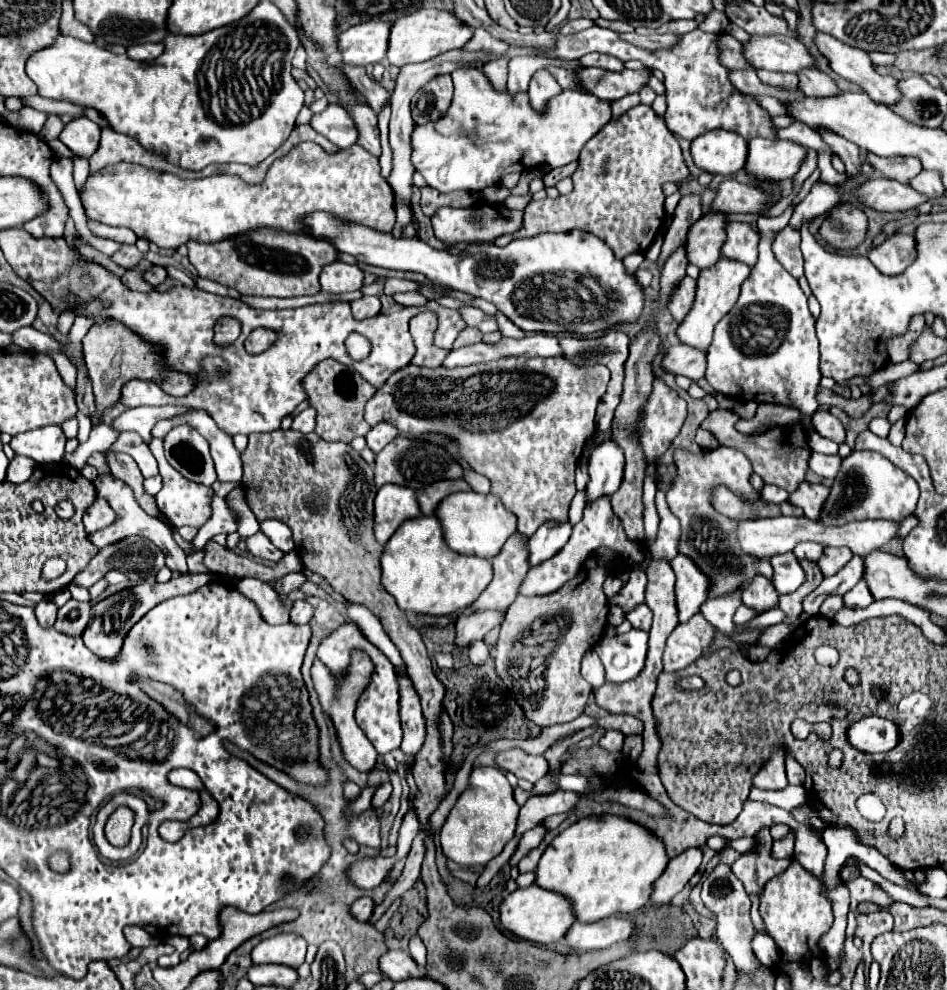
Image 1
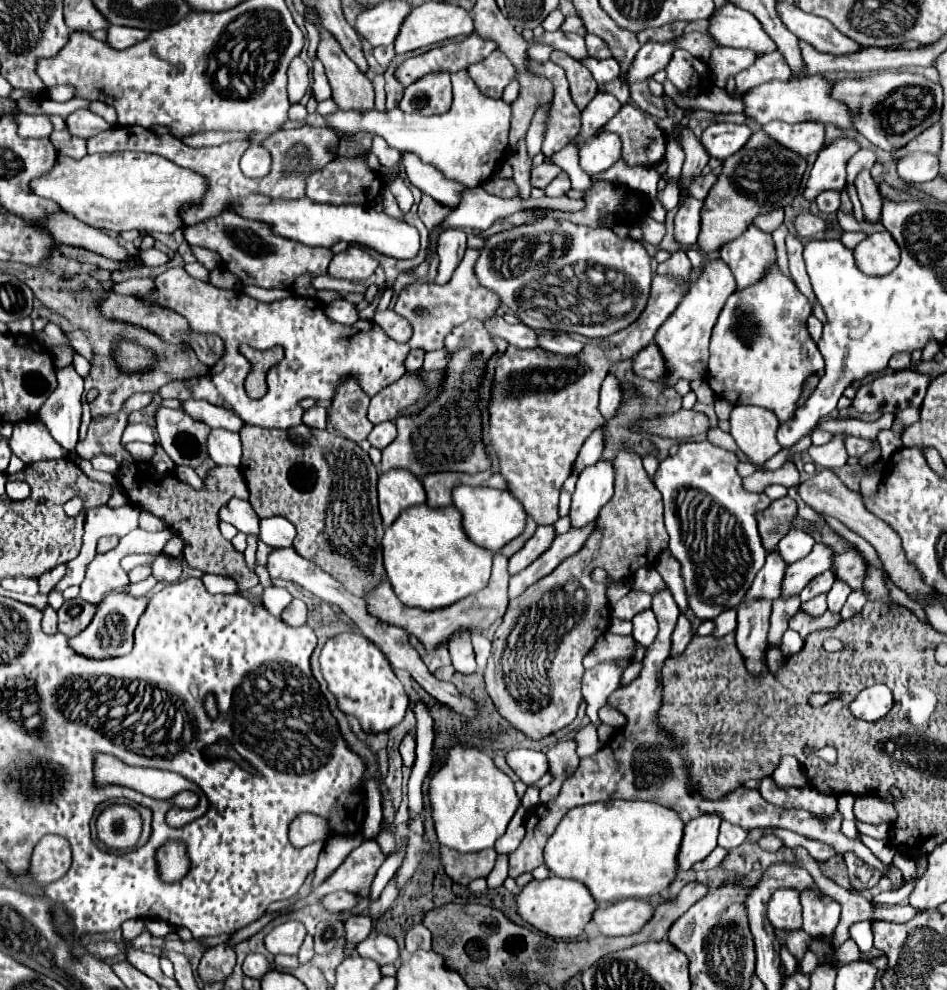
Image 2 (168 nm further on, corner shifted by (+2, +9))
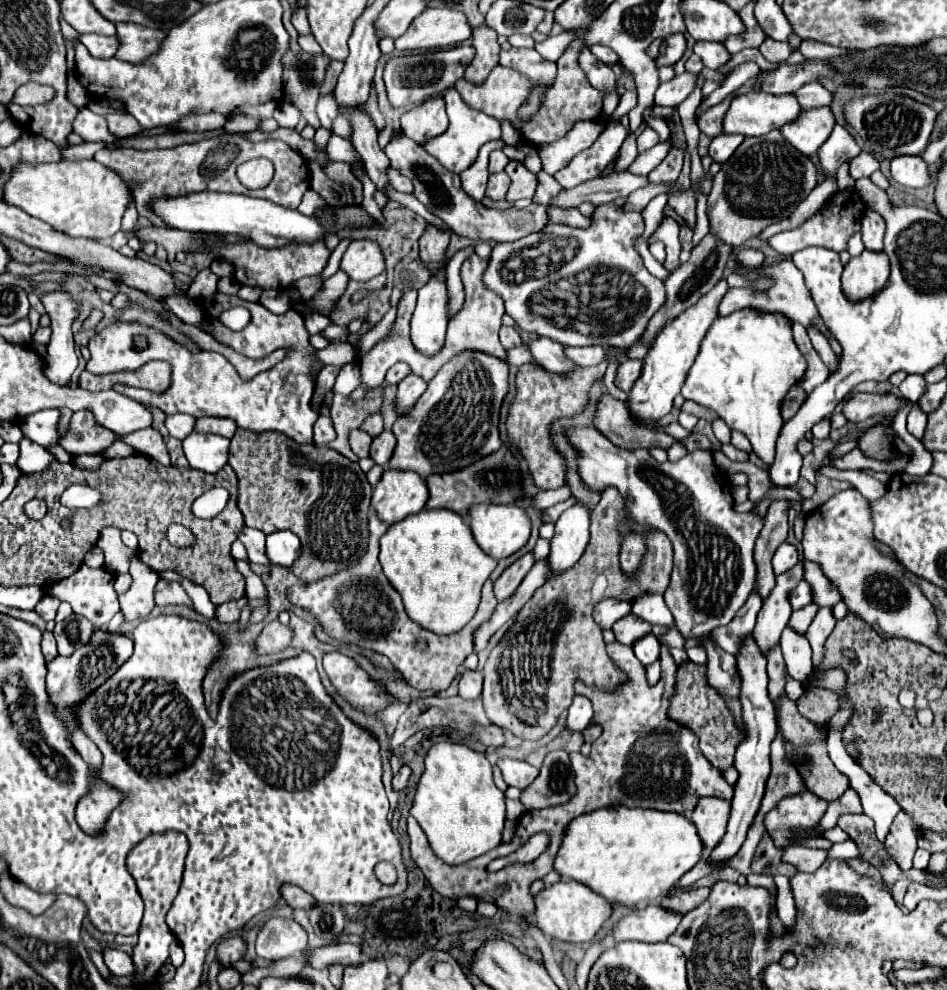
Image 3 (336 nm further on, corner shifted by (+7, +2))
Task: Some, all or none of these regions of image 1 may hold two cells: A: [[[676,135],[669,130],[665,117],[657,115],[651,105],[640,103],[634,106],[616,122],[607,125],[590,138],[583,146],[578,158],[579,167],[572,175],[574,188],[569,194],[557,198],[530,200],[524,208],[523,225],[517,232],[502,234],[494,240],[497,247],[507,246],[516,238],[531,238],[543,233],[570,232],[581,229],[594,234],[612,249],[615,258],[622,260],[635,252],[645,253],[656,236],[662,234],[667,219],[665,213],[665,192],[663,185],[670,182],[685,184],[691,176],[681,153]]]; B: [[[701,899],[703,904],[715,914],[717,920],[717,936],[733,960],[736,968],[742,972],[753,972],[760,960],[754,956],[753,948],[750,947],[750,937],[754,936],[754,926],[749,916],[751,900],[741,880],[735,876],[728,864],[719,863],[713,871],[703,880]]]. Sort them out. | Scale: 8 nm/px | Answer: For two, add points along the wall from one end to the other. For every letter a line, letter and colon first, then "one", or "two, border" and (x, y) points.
A: one
B: one

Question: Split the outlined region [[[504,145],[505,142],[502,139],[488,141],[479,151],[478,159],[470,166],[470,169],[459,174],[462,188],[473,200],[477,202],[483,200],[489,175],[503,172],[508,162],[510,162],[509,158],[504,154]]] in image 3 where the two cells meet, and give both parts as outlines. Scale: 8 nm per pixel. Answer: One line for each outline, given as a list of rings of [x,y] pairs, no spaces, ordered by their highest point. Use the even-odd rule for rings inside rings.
[[[502,139],[488,141],[479,151],[478,159],[470,166],[470,169],[464,170],[462,174],[459,174],[462,188],[464,188],[473,200],[477,202],[483,200],[489,180],[488,157],[493,150],[503,150],[504,145],[505,142]]]
[[[493,150],[488,158],[489,175],[503,172],[504,168],[508,165],[508,162],[510,162],[509,158],[506,156],[506,154],[504,154],[503,150]]]

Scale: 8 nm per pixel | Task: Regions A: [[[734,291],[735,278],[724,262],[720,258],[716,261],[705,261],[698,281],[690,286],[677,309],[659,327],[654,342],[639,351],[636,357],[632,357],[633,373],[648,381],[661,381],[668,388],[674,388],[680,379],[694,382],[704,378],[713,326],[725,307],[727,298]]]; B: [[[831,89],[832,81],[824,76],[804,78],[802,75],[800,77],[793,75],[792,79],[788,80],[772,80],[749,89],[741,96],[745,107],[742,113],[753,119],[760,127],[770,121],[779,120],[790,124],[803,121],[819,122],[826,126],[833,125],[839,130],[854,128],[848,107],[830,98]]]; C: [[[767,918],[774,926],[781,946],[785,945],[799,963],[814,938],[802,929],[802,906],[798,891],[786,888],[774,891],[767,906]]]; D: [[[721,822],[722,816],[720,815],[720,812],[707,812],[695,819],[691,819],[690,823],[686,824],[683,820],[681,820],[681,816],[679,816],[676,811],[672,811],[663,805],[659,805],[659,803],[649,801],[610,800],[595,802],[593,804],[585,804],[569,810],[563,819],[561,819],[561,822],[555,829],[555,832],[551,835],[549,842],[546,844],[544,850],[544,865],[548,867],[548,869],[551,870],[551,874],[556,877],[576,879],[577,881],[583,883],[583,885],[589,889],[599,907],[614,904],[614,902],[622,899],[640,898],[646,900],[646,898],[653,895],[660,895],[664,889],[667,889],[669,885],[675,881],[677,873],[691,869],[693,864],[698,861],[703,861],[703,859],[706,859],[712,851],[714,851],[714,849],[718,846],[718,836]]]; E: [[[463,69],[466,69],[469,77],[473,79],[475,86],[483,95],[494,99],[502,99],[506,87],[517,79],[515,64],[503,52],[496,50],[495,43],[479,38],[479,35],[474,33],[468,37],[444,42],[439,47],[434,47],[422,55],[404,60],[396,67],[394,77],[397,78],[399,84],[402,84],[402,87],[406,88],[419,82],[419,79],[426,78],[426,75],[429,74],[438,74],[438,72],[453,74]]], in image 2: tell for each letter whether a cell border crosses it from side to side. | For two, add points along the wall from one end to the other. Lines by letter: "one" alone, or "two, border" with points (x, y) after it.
A: two, border (654, 342), (663, 359), (664, 373), (661, 381)
B: one
C: two, border (774, 927), (788, 929), (801, 929)
D: two, border (685, 823), (677, 856), (680, 870)
E: two, border (496, 50), (493, 50), (481, 60), (472, 63), (466, 69)

